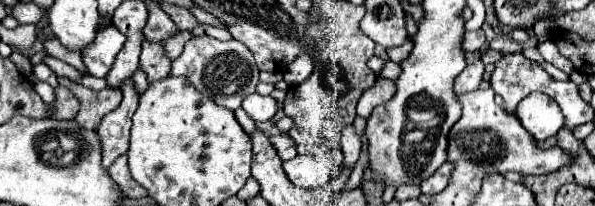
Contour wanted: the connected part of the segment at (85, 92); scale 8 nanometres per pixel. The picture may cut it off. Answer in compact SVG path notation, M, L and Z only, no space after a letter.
M60 79L60 83L68 85L72 93L80 99L80 111L76 115L76 123L80 125L80 129L96 129L100 125L100 119L106 113L114 111L122 101L122 93L118 89L92 91L88 87L70 83L68 79Z

